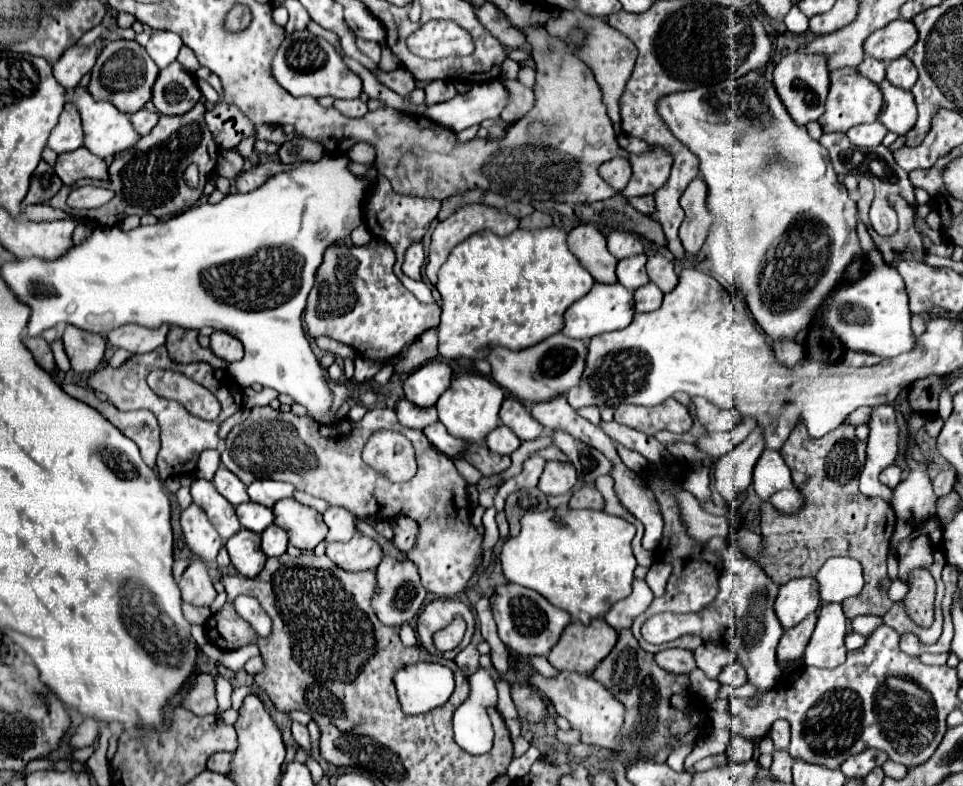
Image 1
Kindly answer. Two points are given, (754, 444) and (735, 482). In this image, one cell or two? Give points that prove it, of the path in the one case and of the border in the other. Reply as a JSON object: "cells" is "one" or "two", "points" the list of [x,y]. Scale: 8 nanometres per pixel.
{"cells":"one","points":[[747,459]]}

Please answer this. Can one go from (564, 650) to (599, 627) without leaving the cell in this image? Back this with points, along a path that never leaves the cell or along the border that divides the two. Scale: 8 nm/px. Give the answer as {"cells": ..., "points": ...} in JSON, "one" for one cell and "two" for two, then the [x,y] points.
{"cells":"one","points":[[585,646]]}

